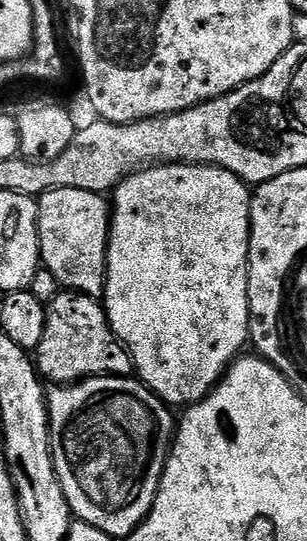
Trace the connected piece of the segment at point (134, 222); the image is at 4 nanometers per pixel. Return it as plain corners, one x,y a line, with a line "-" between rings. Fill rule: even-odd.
153,165
151,169
146,169
139,173
132,173
121,185
117,185
114,190
114,200
110,205
112,210
112,230
108,235
108,278
104,284
102,304
104,309
108,312
108,321
111,323
113,331
116,333
116,338
121,341
124,348
128,350
129,355
132,356
135,376
143,381
152,392
157,393
157,395
164,400
165,405
169,407
177,407
176,405
180,405
179,407
187,407
195,405
197,401
201,401
203,397
212,392
212,390
224,380
228,369
232,366
232,362
245,352
244,344
246,346
249,344
250,330
252,327
252,320
250,319
250,299
248,298
248,248
250,247
251,206
252,193
246,182
238,175
234,175
225,169
218,168
217,165

